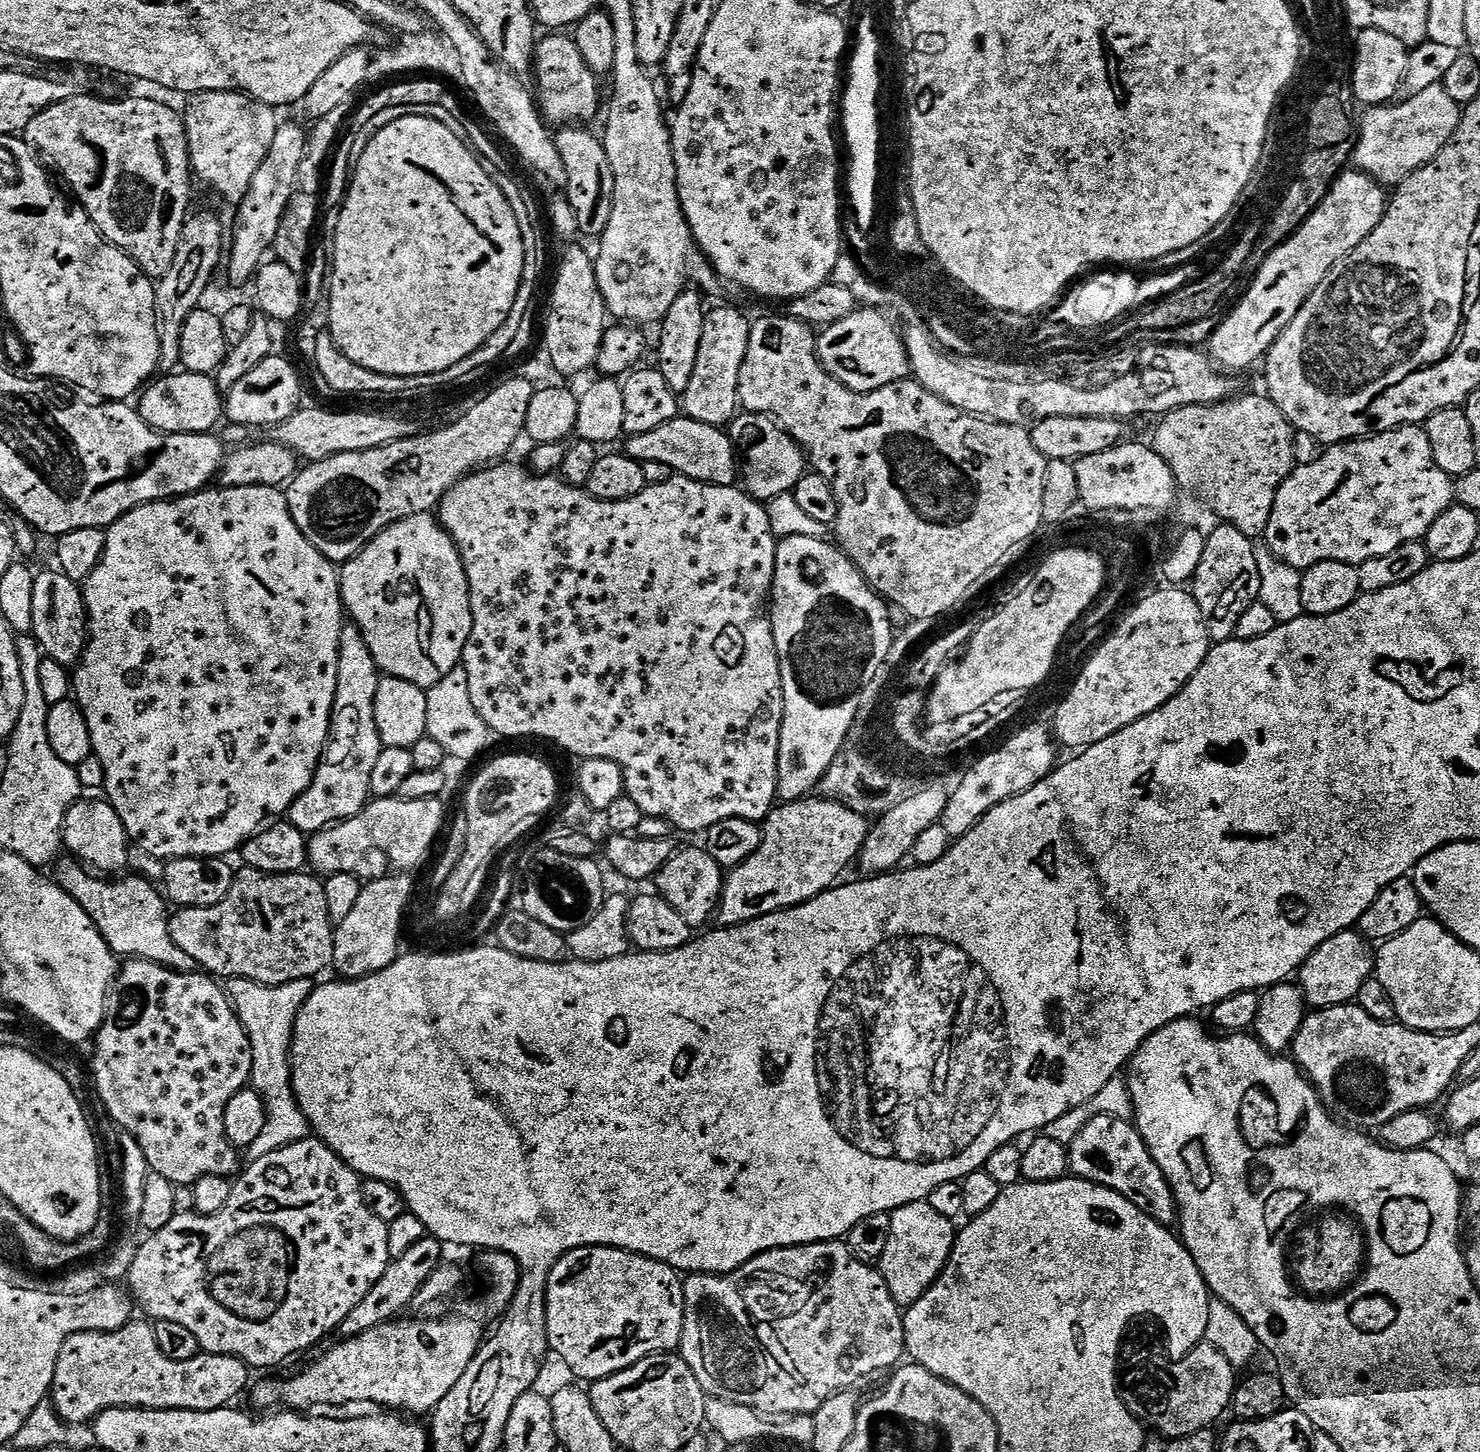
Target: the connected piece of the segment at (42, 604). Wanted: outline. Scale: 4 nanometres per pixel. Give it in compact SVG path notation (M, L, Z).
M59 570L39 573L34 582L34 622L31 635L36 637L40 651L47 659L72 666L84 654L90 635L88 608L84 604L81 585L76 584Z

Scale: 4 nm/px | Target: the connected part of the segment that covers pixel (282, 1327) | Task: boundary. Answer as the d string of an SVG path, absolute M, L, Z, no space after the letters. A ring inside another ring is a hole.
M309 1138L296 1141L251 1161L248 1166L248 1172L239 1173L238 1179L232 1185L230 1202L226 1202L226 1206L222 1206L218 1214L200 1216L197 1212L178 1212L174 1219L162 1226L162 1230L151 1233L137 1251L126 1284L139 1307L141 1304L152 1315L153 1321L179 1322L186 1326L186 1330L190 1330L190 1334L198 1338L205 1353L236 1356L253 1369L272 1368L275 1364L314 1347L323 1336L335 1333L340 1323L350 1314L350 1310L354 1310L354 1306L358 1306L358 1302L366 1298L374 1282L378 1282L378 1278L386 1274L392 1255L388 1245L388 1225L382 1222L382 1218L378 1218L378 1214L374 1214L374 1210L370 1210L370 1206L366 1206L360 1189L361 1177L323 1140Z

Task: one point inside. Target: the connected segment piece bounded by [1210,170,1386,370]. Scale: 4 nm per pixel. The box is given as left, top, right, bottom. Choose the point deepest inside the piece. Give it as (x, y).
(1283, 283)

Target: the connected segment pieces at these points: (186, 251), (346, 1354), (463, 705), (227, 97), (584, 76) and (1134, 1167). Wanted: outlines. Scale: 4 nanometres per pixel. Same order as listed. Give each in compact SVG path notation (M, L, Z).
M212 212L201 216L189 215L184 221L184 229L178 242L178 254L174 254L174 266L165 276L159 277L156 284L156 319L160 330L160 366L159 371L171 374L177 371L181 363L180 340L187 324L188 316L201 307L200 299L208 292L212 284L212 275L216 267L221 267L226 252L226 228Z
M448 1316L445 1320L404 1320L408 1318L400 1318L395 1322L389 1322L382 1326L374 1326L370 1330L366 1330L357 1336L350 1336L341 1339L341 1344L336 1344L329 1350L325 1356L320 1356L313 1362L309 1368L301 1370L297 1376L292 1376L289 1380L264 1380L256 1389L253 1387L252 1400L260 1407L260 1410L276 1410L283 1405L288 1410L316 1410L319 1404L380 1404L384 1410L399 1410L404 1414L416 1414L412 1412L431 1413L442 1402L442 1398L446 1398L446 1394L450 1394L450 1390L454 1390L454 1386L458 1382L458 1378L462 1378L462 1374L466 1374L466 1370L470 1366L470 1362L475 1358L480 1350L480 1345L485 1339L486 1331L472 1316Z
M461 666L450 670L432 688L427 689L426 726L427 735L439 742L445 757L456 760L472 760L480 756L488 748L490 733L486 722L482 722L482 714L474 710L474 702L470 699L470 678L466 678L466 670Z
M197 92L189 95L188 109L183 109L184 130L188 133L188 158L192 161L192 170L197 177L200 176L224 200L229 200L232 206L239 205L240 200L246 196L254 174L258 174L258 166L266 158L270 146L274 142L274 134L278 127L278 119L274 113L273 105L264 104L245 96L243 92Z
M548 34L548 37L541 39L536 46L536 55L534 57L534 72L537 72L536 80L540 83L540 96L538 92L538 107L545 119L556 126L568 126L573 122L588 122L596 116L596 111L601 111L602 100L600 104L600 84L601 81L589 70L582 54L578 50L575 39L568 40L564 34Z
M1113 1116L1094 1118L1094 1122L1086 1125L1082 1134L1078 1134L1078 1138L1074 1138L1069 1147L1068 1166L1073 1177L1120 1192L1160 1224L1172 1226L1177 1223L1178 1209L1170 1190L1170 1182L1166 1174L1162 1174L1158 1162L1154 1162L1146 1142L1140 1137L1140 1131L1132 1120Z

